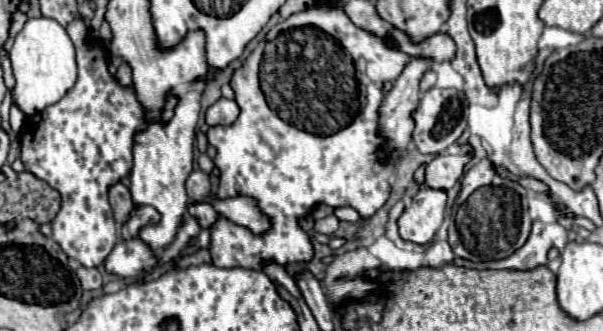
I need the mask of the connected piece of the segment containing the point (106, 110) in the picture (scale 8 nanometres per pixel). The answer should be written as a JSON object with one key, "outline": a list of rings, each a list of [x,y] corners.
{"outline":[[[76,16],[76,18],[66,26],[66,32],[68,32],[70,40],[72,40],[74,46],[76,46],[78,80],[76,80],[74,88],[70,88],[60,102],[56,102],[56,104],[44,108],[42,112],[36,112],[34,116],[28,116],[28,118],[24,120],[24,126],[22,126],[20,134],[18,134],[18,140],[20,140],[20,160],[24,162],[24,170],[26,170],[26,172],[32,172],[32,174],[38,176],[40,180],[46,180],[46,182],[48,182],[54,190],[58,190],[60,196],[62,196],[62,208],[60,208],[60,212],[56,214],[56,218],[52,220],[52,238],[60,244],[60,248],[64,250],[64,254],[70,256],[72,260],[76,260],[80,266],[84,266],[84,268],[98,268],[98,266],[102,266],[102,262],[106,260],[106,256],[112,252],[114,242],[116,242],[116,222],[114,222],[114,216],[112,216],[112,208],[110,208],[110,204],[108,204],[108,190],[110,190],[110,186],[114,186],[116,182],[120,182],[122,176],[128,176],[128,174],[130,174],[130,170],[132,170],[132,148],[134,148],[134,144],[136,144],[134,138],[136,138],[138,132],[144,132],[144,130],[146,130],[146,126],[148,126],[148,116],[146,116],[146,114],[148,114],[148,112],[146,112],[146,108],[142,106],[142,102],[136,98],[136,90],[134,90],[132,86],[122,86],[122,84],[116,80],[116,76],[110,74],[110,70],[108,70],[108,52],[106,52],[106,46],[104,46],[100,40],[90,40],[90,36],[88,36],[88,34],[90,34],[90,28],[86,26],[84,16]]]}

